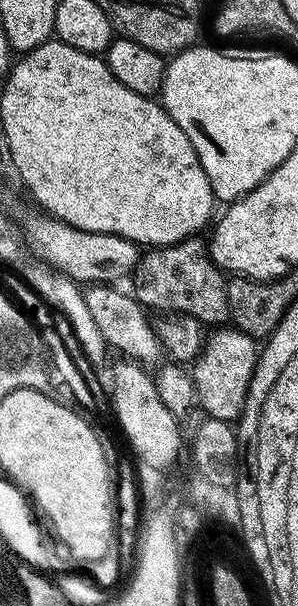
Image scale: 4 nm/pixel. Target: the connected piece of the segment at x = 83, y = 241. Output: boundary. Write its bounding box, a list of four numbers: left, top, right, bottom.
[26,218,142,285]

